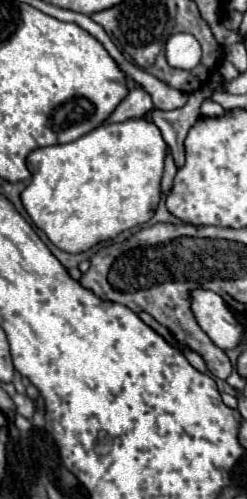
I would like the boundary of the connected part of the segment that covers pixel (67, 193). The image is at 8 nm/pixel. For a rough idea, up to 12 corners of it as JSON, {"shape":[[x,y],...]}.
{"shape":[[134,117],[28,155],[62,251],[146,223],[168,145]]}

